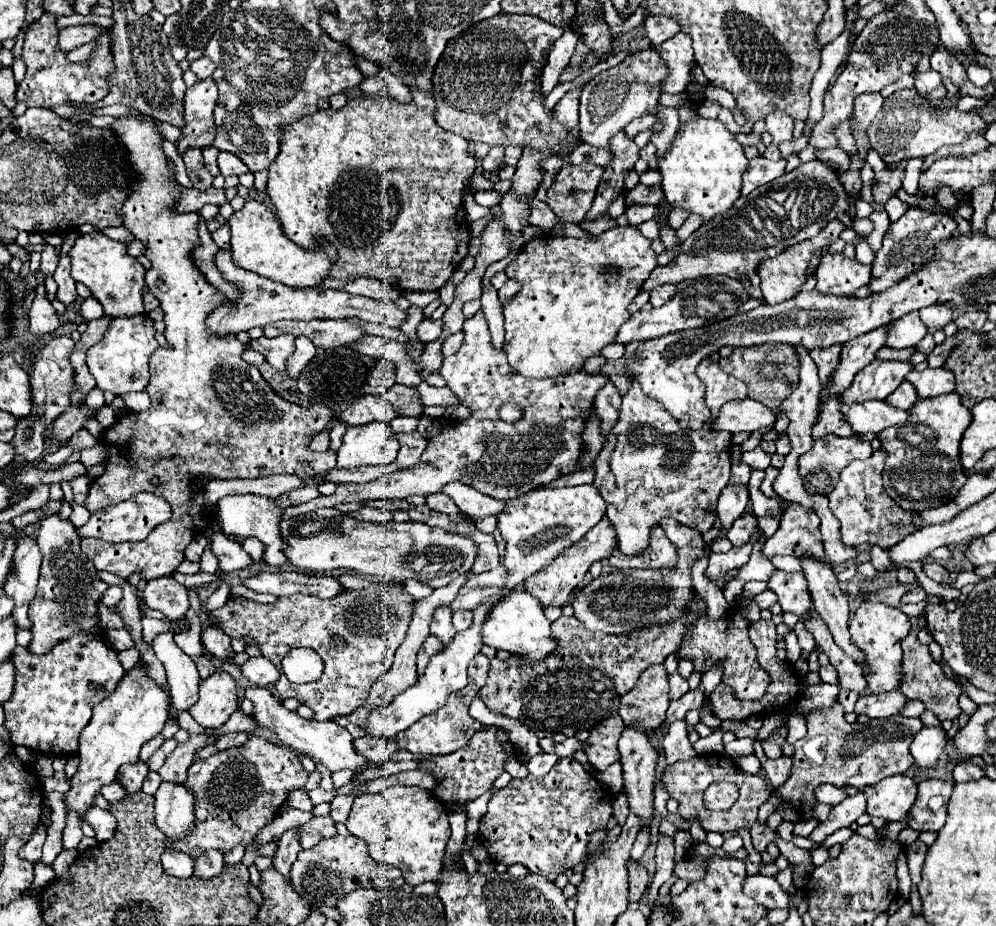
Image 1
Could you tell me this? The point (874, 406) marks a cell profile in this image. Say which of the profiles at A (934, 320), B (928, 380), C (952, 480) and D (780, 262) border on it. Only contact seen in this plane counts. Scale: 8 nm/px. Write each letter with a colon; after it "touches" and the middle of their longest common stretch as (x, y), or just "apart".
A: apart
B: apart
C: touches (897, 424)
D: apart

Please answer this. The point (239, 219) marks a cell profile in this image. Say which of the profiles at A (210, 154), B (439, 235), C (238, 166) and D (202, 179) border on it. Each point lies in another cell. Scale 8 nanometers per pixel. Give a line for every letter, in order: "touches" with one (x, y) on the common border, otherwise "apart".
A: apart
B: touches (302, 247)
C: apart
D: apart

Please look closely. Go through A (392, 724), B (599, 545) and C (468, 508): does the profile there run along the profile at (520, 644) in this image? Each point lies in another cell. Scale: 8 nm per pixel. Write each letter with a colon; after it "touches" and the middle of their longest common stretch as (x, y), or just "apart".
A: touches (486, 619)
B: touches (533, 597)
C: apart

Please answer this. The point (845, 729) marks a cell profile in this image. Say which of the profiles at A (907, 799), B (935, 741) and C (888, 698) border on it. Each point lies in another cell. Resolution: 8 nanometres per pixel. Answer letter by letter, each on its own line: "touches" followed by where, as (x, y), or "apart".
A: touches (882, 779)
B: touches (910, 743)
C: touches (885, 717)

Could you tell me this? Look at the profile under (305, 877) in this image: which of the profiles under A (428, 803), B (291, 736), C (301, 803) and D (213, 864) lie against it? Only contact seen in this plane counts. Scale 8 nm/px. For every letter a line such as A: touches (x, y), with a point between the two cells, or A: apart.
A: touches (376, 859)
B: apart
C: apart
D: apart

